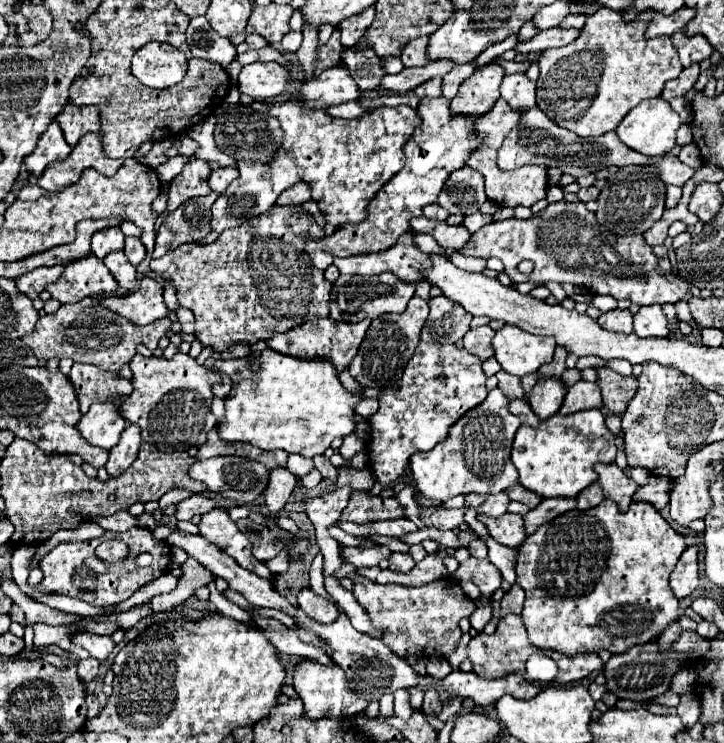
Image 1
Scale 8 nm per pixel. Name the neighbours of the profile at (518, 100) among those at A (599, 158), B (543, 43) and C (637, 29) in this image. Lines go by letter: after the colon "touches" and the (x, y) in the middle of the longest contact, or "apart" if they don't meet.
A: touches (527, 108)
B: apart
C: touches (535, 93)

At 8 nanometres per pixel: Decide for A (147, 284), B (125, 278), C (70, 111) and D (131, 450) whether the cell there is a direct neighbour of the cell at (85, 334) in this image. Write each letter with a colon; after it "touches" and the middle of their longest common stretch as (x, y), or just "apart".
A: touches (126, 318)
B: apart
C: apart
D: apart

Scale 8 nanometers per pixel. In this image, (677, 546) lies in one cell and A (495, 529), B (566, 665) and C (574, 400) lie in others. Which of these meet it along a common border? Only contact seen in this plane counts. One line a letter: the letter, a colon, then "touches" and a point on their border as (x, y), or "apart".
A: touches (523, 543)
B: touches (570, 654)
C: apart

